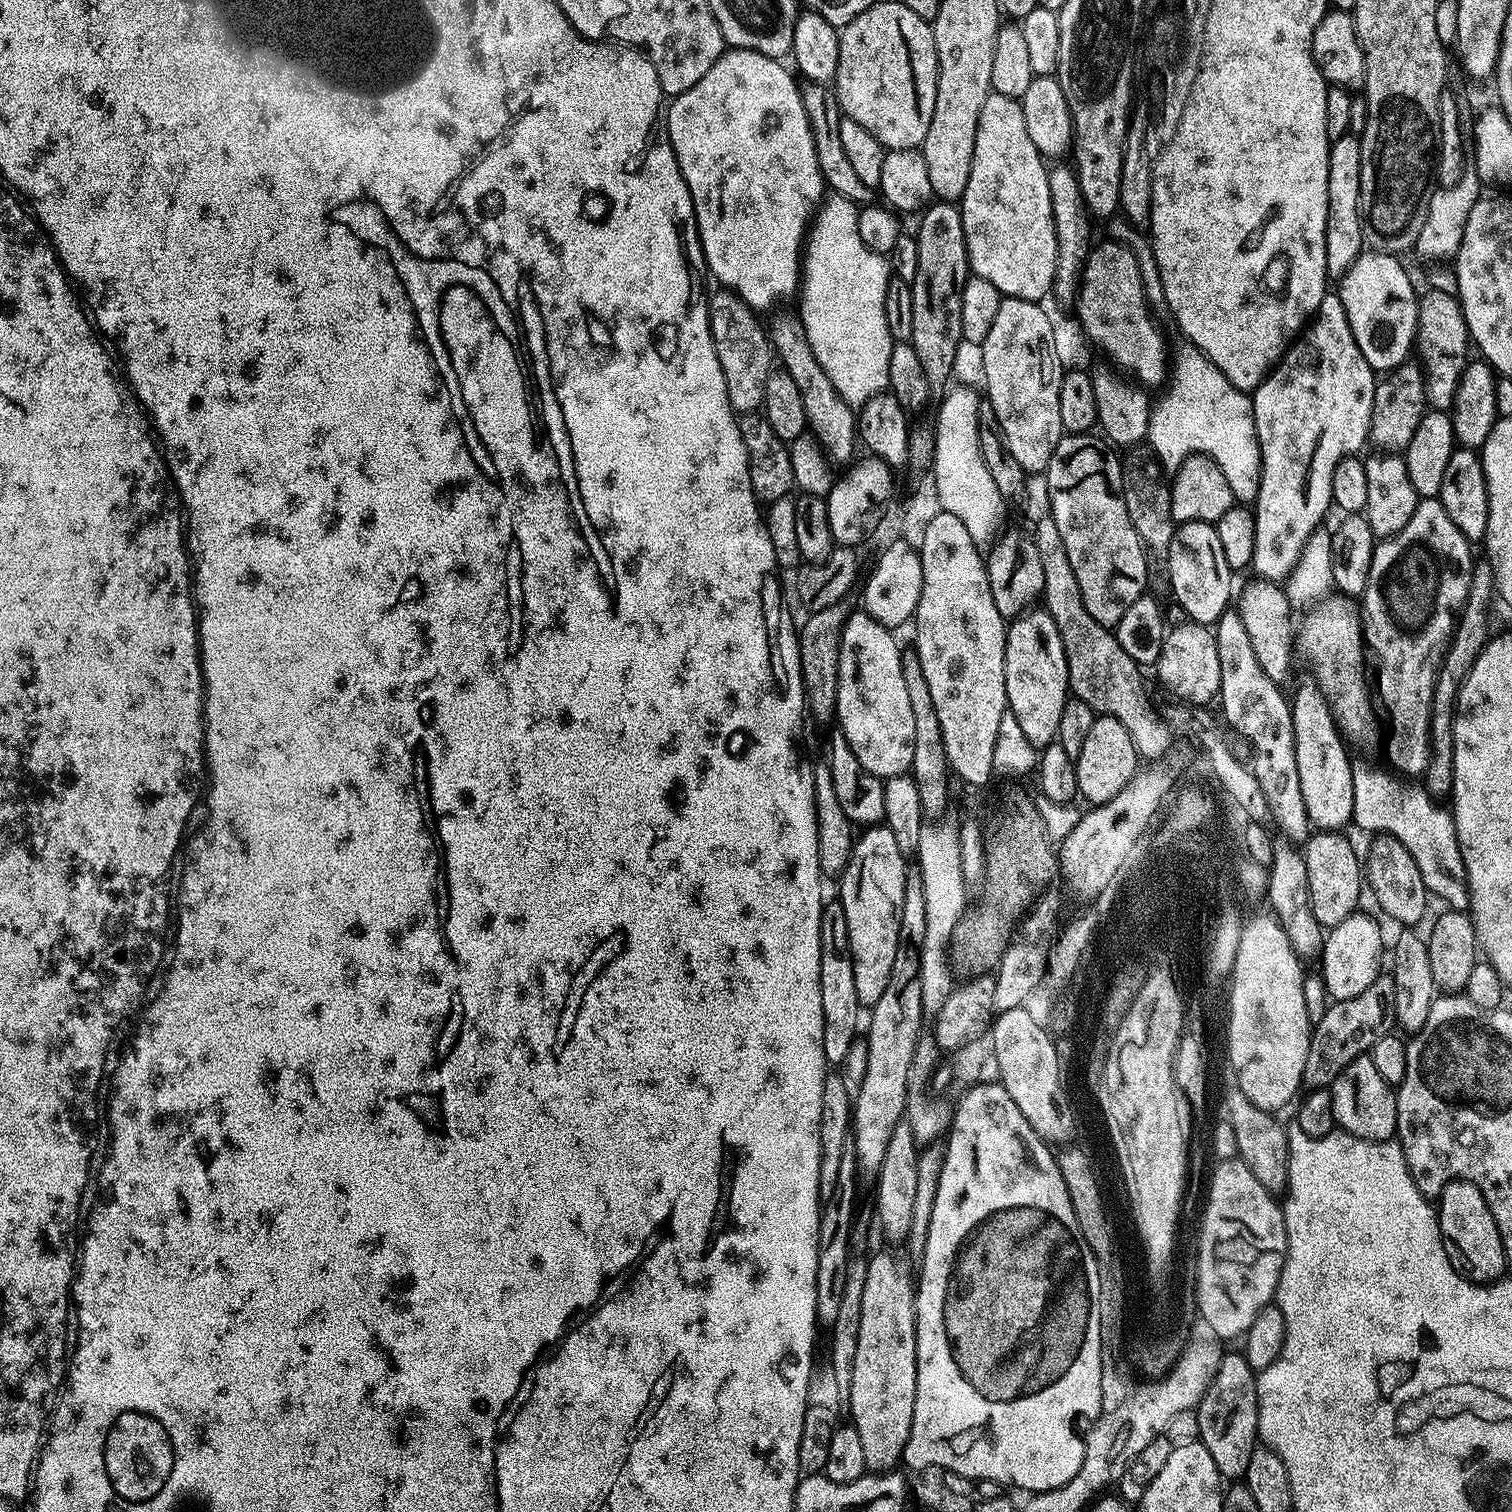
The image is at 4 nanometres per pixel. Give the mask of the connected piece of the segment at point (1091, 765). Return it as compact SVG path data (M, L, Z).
M1097 715L1090 726L1090 734L1082 742L1082 750L1074 757L1079 795L1089 800L1089 805L1097 806L1110 802L1129 787L1137 773L1138 753L1126 726L1111 715Z

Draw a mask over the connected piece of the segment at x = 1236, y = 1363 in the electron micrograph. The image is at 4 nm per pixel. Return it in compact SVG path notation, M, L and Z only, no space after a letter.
M1239 1351L1221 1355L1218 1370L1208 1381L1208 1388L1195 1409L1196 1424L1200 1427L1199 1443L1210 1450L1214 1466L1228 1482L1239 1481L1250 1466L1250 1454L1258 1447L1258 1402L1256 1401L1257 1373Z

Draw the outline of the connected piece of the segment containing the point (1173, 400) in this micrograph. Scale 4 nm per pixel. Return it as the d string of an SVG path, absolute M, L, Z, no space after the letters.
M1184 342L1184 352L1180 352L1180 360L1172 360L1171 371L1176 373L1176 380L1169 378L1167 387L1172 389L1172 392L1164 388L1168 400L1164 400L1164 404L1156 408L1156 420L1148 420L1147 443L1156 453L1160 467L1168 474L1176 473L1182 461L1188 456L1211 456L1214 462L1218 462L1222 474L1226 474L1226 482L1230 482L1233 497L1240 502L1255 501L1256 491L1260 489L1260 443L1256 437L1256 423L1249 393L1241 392L1233 386L1226 378L1226 374L1222 374L1222 370L1218 370L1214 362L1206 359L1203 352L1192 352L1194 347Z

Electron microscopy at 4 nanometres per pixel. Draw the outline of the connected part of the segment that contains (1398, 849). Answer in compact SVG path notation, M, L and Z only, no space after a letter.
M1376 834L1368 848L1368 857L1363 857L1362 872L1366 877L1367 887L1369 884L1376 895L1375 907L1379 911L1390 914L1405 926L1416 926L1423 918L1428 900L1430 901L1430 893L1422 882L1422 874L1418 874L1418 866L1414 866L1414 858L1410 858L1406 846L1402 846L1398 838Z

